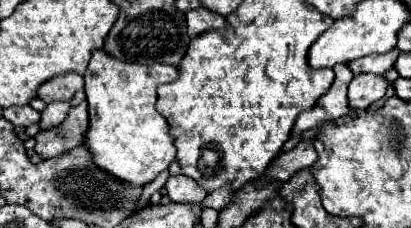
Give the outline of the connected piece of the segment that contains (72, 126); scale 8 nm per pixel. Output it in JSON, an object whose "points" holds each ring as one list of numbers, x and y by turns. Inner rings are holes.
{"points":[[82,101,80,105,72,107,68,111,68,117,56,125,50,127,46,131,40,131,34,139,36,139,36,153,42,155,44,159,56,157,60,153,66,153,78,145,84,145,86,141,86,131,90,127,90,119,88,119,88,103]]}

